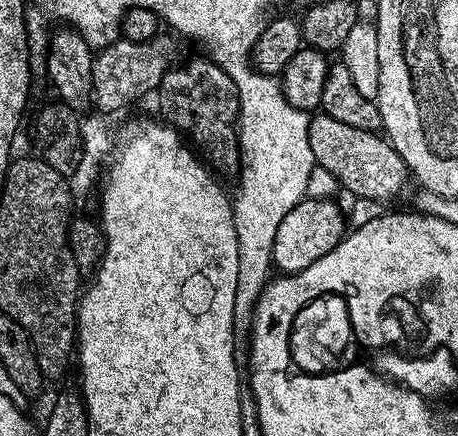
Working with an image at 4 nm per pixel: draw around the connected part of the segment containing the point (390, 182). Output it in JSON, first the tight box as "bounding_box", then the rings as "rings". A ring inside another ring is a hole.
{"bounding_box":[308,112,410,202],"rings":[[[316,112],[311,115],[308,135],[310,152],[316,165],[332,172],[339,185],[352,193],[353,197],[388,202],[388,199],[396,197],[410,180],[410,171],[402,156],[398,156],[387,137],[381,136],[377,131],[354,128],[353,125],[334,120],[333,116]]]}

